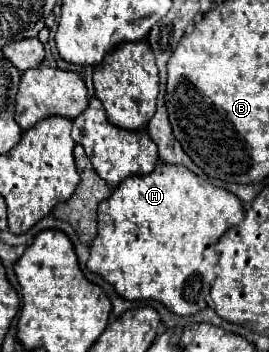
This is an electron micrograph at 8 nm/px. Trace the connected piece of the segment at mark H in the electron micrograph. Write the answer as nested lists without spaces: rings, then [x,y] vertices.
[[[159,161],[157,167],[149,175],[131,175],[131,177],[127,177],[123,183],[119,183],[119,187],[115,187],[115,191],[109,199],[99,203],[99,207],[97,207],[97,237],[91,243],[91,255],[89,255],[89,261],[87,261],[87,269],[93,271],[93,273],[103,275],[111,285],[115,285],[117,293],[123,299],[129,299],[129,301],[133,301],[133,299],[155,299],[155,301],[161,301],[167,309],[171,309],[177,315],[193,315],[193,313],[197,313],[197,311],[201,311],[209,305],[209,291],[211,291],[211,283],[215,281],[215,267],[219,263],[219,253],[215,251],[215,245],[217,245],[219,237],[229,227],[235,227],[235,225],[241,223],[243,215],[245,215],[243,203],[231,191],[215,187],[211,181],[195,175],[193,171],[189,171],[183,165],[167,165],[167,163]]]

